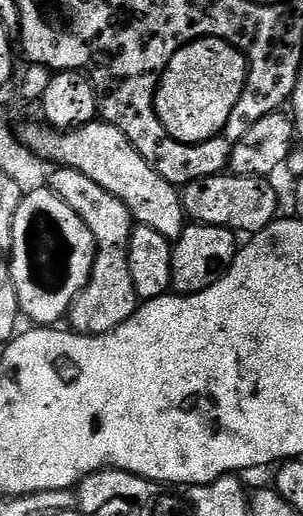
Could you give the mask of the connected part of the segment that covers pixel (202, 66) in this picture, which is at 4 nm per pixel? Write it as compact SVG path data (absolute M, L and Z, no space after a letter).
M222 39L196 40L176 51L159 77L154 98L154 110L168 136L195 146L221 135L241 100L248 73L247 55Z

